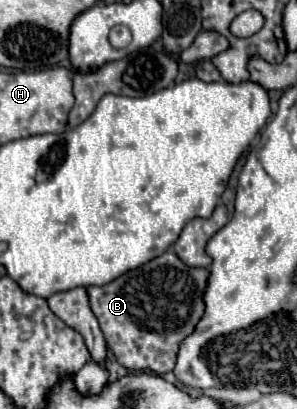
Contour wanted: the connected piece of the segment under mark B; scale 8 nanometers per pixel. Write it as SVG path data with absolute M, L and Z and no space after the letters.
M174 251L120 275L108 285L88 287L92 311L100 323L108 347L128 371L152 371L164 375L174 369L176 353L186 335L202 317L202 291L208 269L188 267Z

